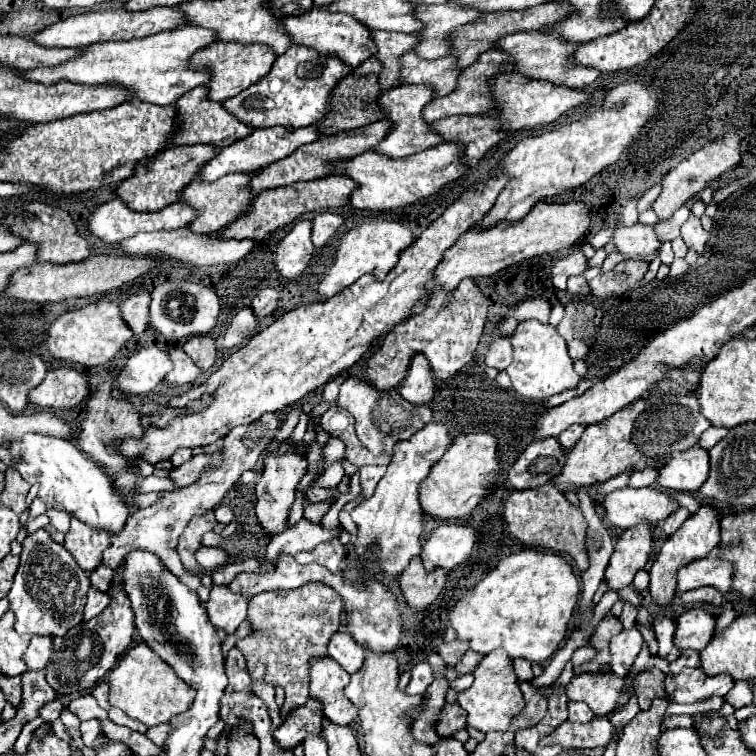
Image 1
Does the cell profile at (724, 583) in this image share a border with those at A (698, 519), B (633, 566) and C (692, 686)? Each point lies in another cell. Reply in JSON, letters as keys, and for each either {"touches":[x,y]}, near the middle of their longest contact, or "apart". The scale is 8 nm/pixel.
{"A":{"touches":[690,563]},"B":"apart","C":"apart"}

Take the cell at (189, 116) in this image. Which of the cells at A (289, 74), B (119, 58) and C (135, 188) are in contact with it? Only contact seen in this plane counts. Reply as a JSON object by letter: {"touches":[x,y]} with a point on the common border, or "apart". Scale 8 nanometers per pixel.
{"A":{"touches":[236,117]},"B":{"touches":[189,91]},"C":{"touches":[196,143]}}

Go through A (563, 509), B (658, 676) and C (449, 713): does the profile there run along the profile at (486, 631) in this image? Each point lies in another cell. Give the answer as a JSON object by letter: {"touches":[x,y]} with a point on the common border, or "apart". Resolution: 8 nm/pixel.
{"A":{"touches":[543,548]},"B":"apart","C":"apart"}

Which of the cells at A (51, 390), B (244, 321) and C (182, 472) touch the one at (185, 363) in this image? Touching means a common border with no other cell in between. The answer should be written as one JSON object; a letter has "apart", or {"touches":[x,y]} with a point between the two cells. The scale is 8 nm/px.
{"A":"apart","B":"apart","C":"apart"}

